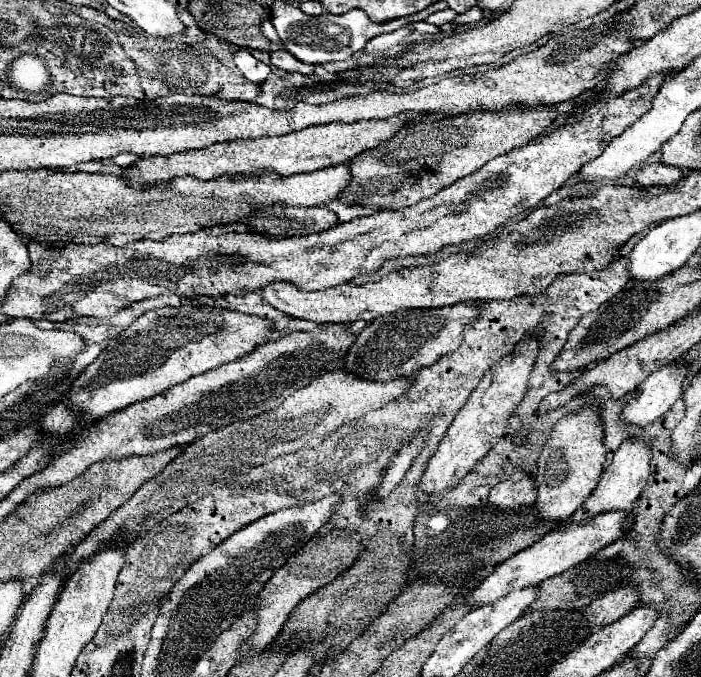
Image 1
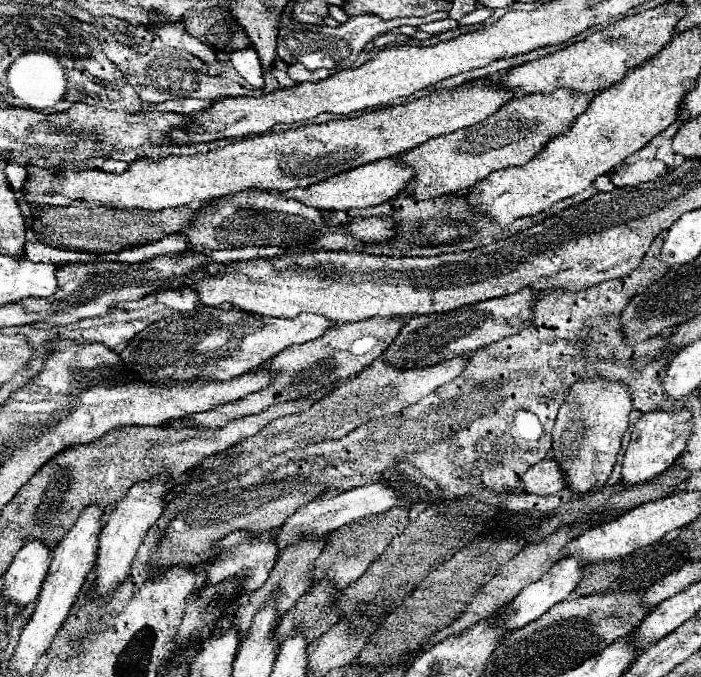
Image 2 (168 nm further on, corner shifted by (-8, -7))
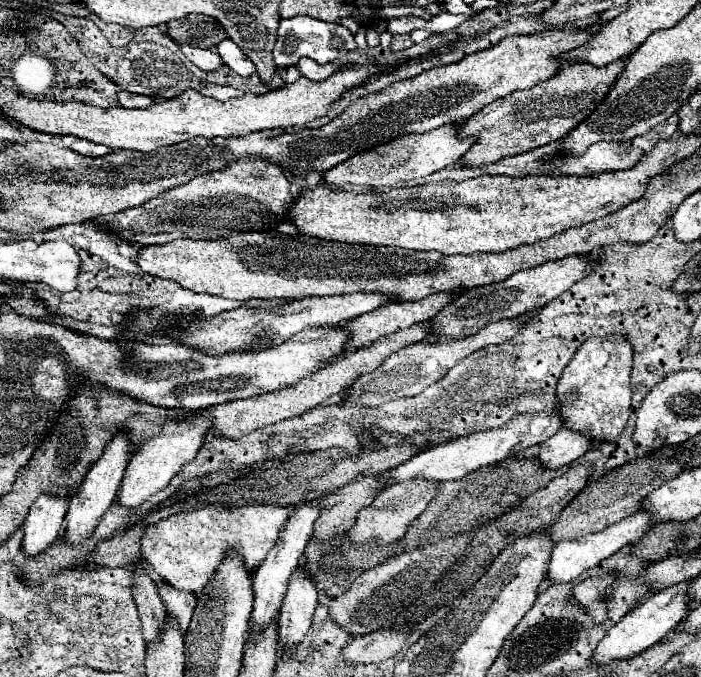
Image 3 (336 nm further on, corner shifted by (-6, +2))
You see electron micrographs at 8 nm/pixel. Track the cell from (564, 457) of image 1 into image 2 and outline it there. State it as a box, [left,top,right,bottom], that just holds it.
[551,376,633,494]

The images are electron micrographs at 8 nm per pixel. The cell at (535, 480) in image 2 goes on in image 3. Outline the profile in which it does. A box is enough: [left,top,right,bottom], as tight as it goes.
[539,429,591,469]

